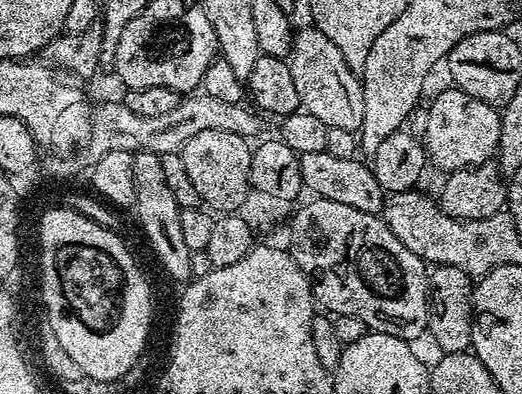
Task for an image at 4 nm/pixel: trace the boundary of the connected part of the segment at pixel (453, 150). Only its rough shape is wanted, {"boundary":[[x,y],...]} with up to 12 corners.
{"boundary":[[443,91],[421,134],[432,168],[478,167],[498,152],[500,112]]}

